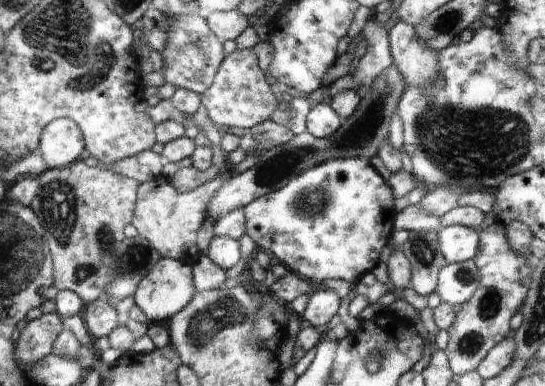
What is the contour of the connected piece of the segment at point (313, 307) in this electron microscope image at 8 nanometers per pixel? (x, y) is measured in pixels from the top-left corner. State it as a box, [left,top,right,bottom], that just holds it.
[300,288,338,327]

